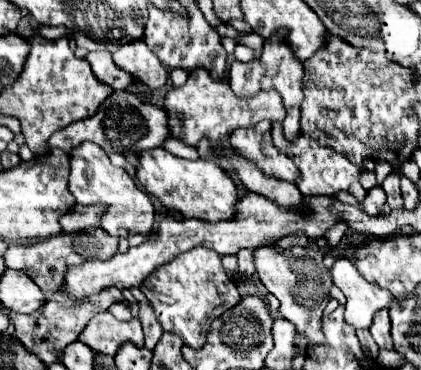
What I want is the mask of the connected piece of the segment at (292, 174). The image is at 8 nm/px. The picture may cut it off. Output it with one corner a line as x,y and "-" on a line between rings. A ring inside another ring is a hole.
263,120
251,128
235,130
229,142
235,154
257,164
267,176
275,176
287,182
295,182
299,178
299,170
289,160
289,156
275,148
271,140
271,122
269,120

